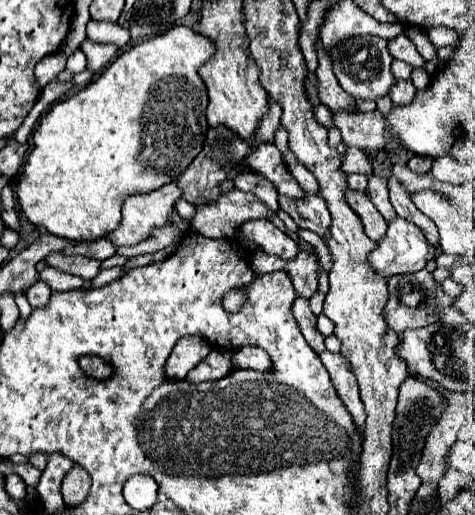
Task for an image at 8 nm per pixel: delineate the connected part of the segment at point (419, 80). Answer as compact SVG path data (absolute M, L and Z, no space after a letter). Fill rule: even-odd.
M414 68L410 80L412 80L412 84L414 84L418 90L424 90L424 88L430 84L430 76L426 74L424 68Z

